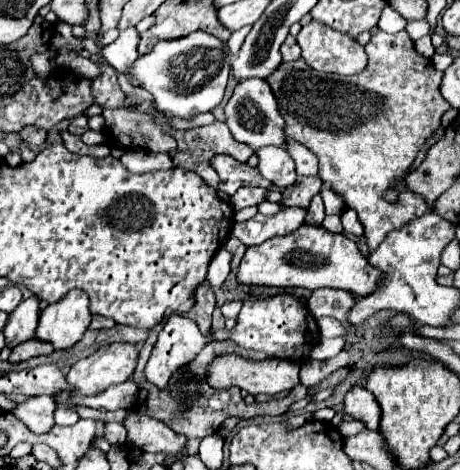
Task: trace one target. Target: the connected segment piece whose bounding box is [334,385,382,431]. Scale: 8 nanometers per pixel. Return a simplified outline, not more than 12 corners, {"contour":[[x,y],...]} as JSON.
{"contour":[[354,385],[334,423],[350,415],[370,431],[380,429],[382,411],[364,387]]}

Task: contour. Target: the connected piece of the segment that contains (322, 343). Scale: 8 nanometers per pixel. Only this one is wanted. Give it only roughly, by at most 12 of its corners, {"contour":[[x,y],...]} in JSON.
{"contour":[[344,337],[320,339],[310,358],[320,361],[344,348]]}

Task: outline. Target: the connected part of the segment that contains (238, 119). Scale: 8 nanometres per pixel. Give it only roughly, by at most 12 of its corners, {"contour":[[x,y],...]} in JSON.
{"contour":[[264,79],[238,83],[224,111],[236,141],[284,145]]}

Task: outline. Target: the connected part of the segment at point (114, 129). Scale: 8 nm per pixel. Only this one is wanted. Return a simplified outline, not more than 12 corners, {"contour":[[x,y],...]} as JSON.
{"contour":[[104,109],[105,127],[124,145],[177,148],[151,115]]}

